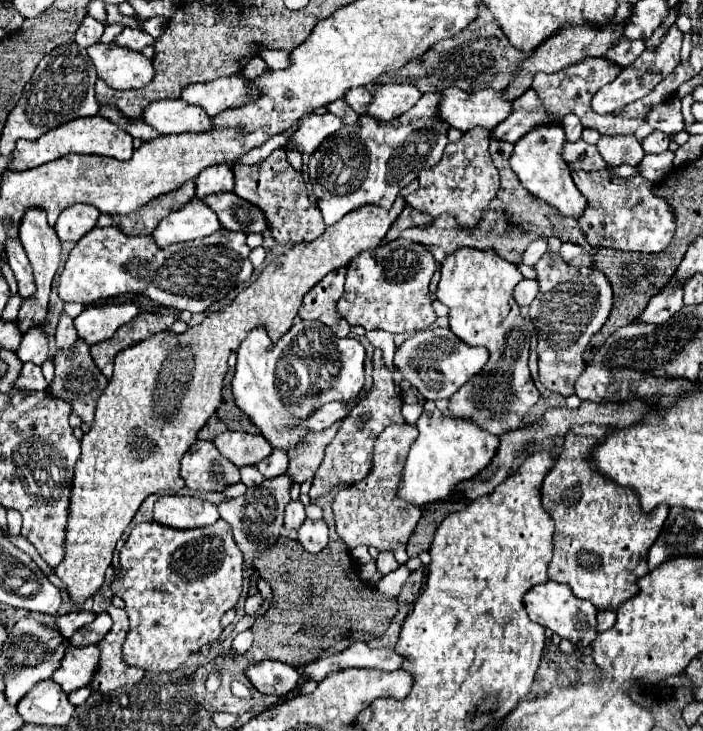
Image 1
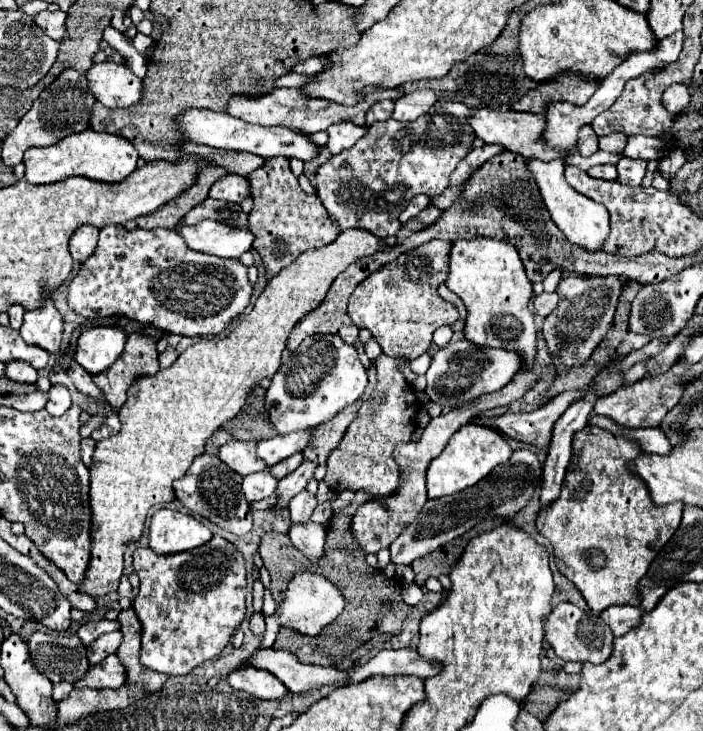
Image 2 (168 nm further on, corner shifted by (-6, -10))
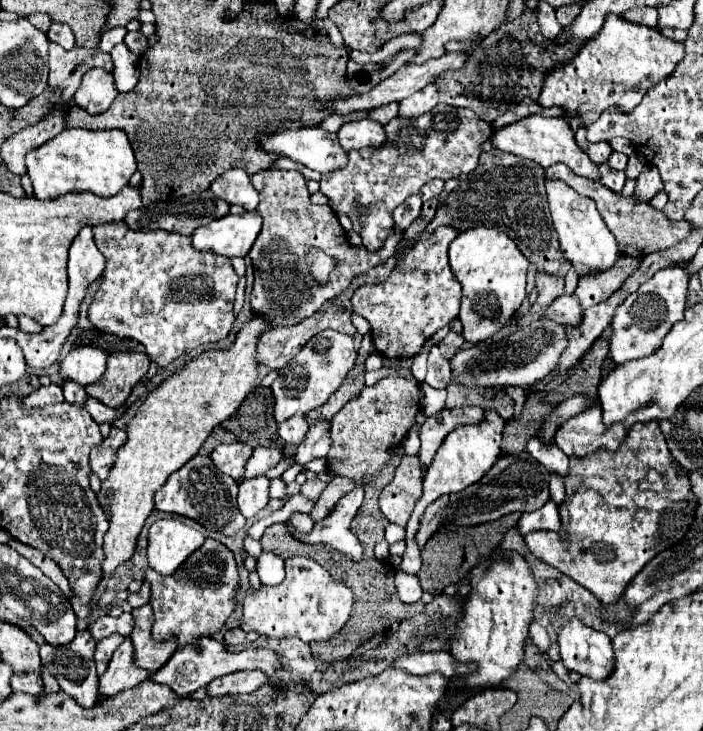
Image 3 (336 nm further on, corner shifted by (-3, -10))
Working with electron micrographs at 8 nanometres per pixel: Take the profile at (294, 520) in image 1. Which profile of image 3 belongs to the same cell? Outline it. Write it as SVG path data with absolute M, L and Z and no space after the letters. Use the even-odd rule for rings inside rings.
M325 471L319 473L317 479L305 481L305 483L301 485L301 495L307 497L307 499L311 499L311 501L317 501L319 495L321 495L321 491L325 489L325 485L327 485L331 479L333 479L333 475L329 475L329 471L327 471L327 473L325 473Z

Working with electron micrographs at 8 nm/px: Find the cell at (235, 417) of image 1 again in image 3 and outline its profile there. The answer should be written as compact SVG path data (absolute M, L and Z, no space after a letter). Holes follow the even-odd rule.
M257 387L233 417L221 423L223 429L237 435L249 447L273 447L281 449L281 437L273 419L273 395L269 389Z

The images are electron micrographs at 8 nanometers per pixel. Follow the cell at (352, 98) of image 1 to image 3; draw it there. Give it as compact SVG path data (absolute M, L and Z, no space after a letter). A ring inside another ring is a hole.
M387 103L387 105L381 105L377 109L371 109L367 119L377 121L381 125L387 125L393 117L397 117L397 109L399 109L399 103Z

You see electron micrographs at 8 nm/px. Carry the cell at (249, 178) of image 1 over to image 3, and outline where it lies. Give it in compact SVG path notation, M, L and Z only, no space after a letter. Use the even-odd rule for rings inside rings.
M267 169L251 175L251 183L259 193L259 205L255 213L263 219L263 229L249 251L255 269L255 285L249 301L253 313L269 317L273 325L295 325L301 319L313 315L325 301L345 291L355 275L391 257L399 245L399 239L403 237L399 229L393 229L385 245L373 253L367 251L363 245L355 247L347 241L345 229L341 227L337 215L329 207L313 205L309 201L305 177L299 171ZM313 249L341 259L341 265L337 265L337 273L333 273L333 285L321 287L313 283L309 267L303 265L303 257Z

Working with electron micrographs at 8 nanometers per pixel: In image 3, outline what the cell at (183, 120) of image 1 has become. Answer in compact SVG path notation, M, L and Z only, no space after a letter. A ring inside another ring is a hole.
M319 127L281 129L281 131L271 133L271 135L259 135L257 145L267 153L289 157L291 161L297 161L297 163L301 163L313 171L319 171L319 173L327 173L327 171L335 171L335 169L345 167L345 151L337 143L335 135L329 135Z

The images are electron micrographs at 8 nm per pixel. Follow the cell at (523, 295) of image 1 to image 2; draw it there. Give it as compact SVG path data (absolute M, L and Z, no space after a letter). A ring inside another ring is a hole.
M540 293L540 295L536 295L534 307L540 317L548 317L558 303L560 303L560 297L556 293Z

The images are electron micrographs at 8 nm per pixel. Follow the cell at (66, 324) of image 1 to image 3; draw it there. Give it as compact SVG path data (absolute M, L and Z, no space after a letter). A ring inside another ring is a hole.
M87 397L87 399L85 399L85 409L89 411L89 415L91 415L97 423L111 423L113 419L117 419L117 417L123 415L121 409L105 407L105 405L101 405L97 399L93 399L93 397Z

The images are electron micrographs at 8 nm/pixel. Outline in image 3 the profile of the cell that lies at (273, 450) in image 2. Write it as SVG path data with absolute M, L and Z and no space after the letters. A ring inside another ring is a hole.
M257 447L257 449L253 449L253 455L247 461L245 477L243 479L265 475L271 467L275 467L281 461L281 457L283 457L281 449L269 449L269 447Z

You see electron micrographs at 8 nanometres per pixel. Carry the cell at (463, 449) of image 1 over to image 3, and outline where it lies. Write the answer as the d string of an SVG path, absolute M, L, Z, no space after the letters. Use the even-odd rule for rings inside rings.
M491 411L485 419L485 423L481 425L467 425L467 427L457 427L455 431L451 431L445 441L441 443L429 471L427 471L427 477L423 479L423 497L421 501L417 503L409 523L407 523L407 551L401 559L401 565L397 567L397 571L405 571L405 573L417 573L419 567L421 567L421 559L419 559L419 547L413 543L413 535L417 531L417 525L419 525L419 519L425 511L425 507L437 499L439 495L443 493L453 493L453 491L463 491L465 487L469 487L471 483L477 483L491 467L493 463L499 459L501 455L501 431L503 431L503 425L505 421L499 417L499 413Z

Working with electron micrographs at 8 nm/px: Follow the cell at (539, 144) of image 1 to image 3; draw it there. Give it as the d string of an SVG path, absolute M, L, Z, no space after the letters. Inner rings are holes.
M545 179L545 189L547 189L553 227L559 233L561 251L573 263L577 273L585 275L587 271L607 271L617 261L619 247L615 243L613 233L603 223L593 199L577 195L571 187L555 179Z

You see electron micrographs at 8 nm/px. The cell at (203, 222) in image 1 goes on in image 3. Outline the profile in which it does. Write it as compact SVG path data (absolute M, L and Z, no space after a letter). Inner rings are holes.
M245 213L241 217L227 215L193 231L193 247L201 253L223 257L245 257L261 231L261 217Z

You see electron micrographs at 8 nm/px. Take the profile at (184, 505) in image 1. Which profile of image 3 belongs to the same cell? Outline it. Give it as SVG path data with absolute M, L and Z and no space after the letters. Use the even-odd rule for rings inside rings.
M157 519L149 527L149 567L161 575L171 575L193 551L203 545L203 541L203 533L179 519Z

